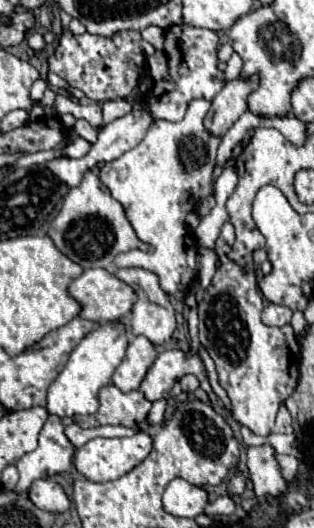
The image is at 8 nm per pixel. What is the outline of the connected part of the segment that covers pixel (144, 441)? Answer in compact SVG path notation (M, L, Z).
M137 432L131 438L93 438L85 446L77 448L73 458L75 468L91 482L107 482L117 480L119 476L133 470L139 462L143 462L153 448L153 438L147 432Z

